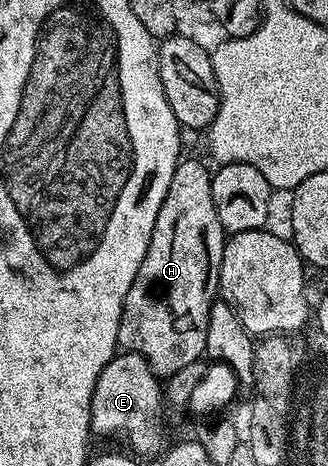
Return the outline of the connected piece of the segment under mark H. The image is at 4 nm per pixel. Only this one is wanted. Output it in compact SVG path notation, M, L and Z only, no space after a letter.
M188 159L178 161L175 175L171 175L171 187L155 219L155 231L151 231L147 255L123 303L123 315L117 336L118 346L122 350L140 355L162 379L183 372L188 365L195 364L205 353L209 308L213 306L219 293L217 276L227 240L225 228L219 223L219 215L215 211L215 199L211 195L212 182L211 169L203 162Z

